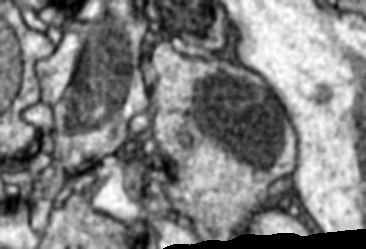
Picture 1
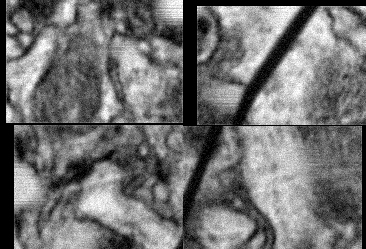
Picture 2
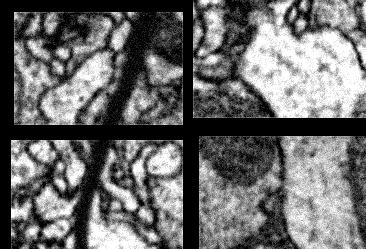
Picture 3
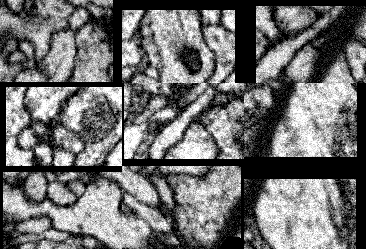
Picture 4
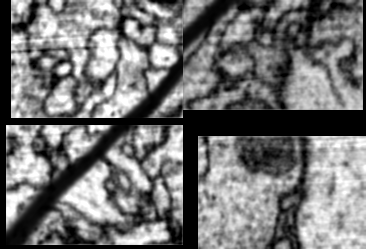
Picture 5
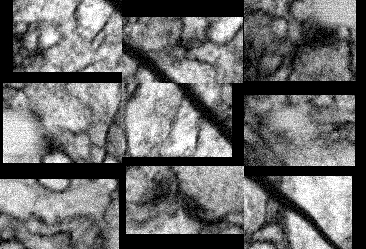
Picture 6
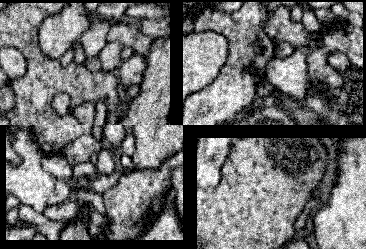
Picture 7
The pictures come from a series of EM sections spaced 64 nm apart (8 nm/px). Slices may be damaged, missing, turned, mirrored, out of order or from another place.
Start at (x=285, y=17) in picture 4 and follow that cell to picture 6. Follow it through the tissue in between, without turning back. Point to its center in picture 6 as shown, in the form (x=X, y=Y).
(x=256, y=31)

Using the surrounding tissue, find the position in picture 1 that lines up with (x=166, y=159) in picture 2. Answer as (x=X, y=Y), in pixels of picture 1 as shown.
(x=174, y=155)

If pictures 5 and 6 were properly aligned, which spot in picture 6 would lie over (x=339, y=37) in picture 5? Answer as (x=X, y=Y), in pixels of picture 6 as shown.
(x=320, y=69)

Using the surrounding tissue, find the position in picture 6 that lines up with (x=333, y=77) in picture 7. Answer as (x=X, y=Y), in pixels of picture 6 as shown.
(x=314, y=114)

